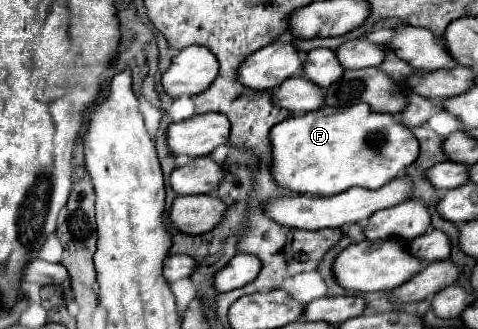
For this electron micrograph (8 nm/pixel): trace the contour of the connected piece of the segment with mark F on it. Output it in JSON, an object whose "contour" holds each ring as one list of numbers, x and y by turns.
{"contour":[[355,103,353,107,321,107,301,117,289,117,271,129,273,143,273,177,281,187,289,187,299,195,329,197,343,193,351,187,379,189,393,181,403,169,407,169,419,155,419,141,405,125,397,123,389,113,375,113,367,103]]}

